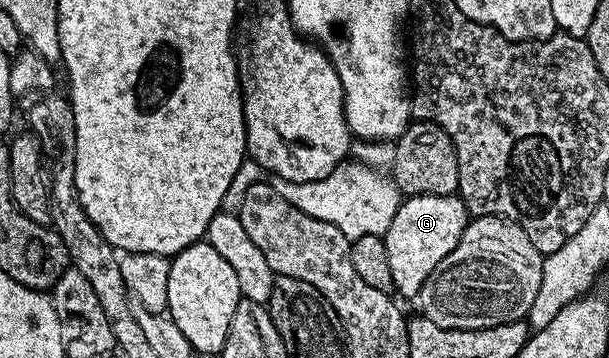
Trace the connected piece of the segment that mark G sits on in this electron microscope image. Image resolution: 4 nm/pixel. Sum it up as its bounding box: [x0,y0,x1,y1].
[383,194,470,297]

